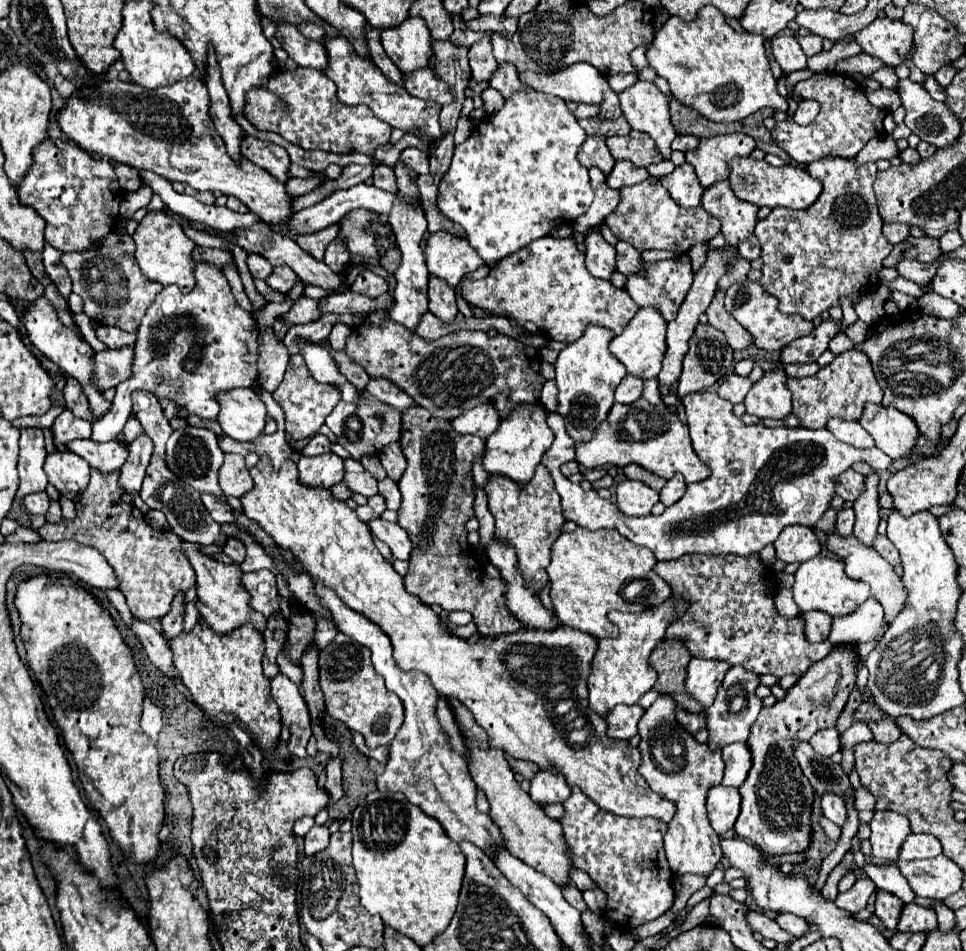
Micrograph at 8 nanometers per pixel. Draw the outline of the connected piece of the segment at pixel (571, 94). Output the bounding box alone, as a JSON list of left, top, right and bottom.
[520,63,622,119]

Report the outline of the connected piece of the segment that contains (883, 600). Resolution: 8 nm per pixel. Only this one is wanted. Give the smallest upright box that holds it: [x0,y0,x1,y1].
[826,529,904,623]

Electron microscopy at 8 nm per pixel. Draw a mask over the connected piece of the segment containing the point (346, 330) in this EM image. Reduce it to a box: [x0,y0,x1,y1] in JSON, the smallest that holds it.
[330,324,351,351]

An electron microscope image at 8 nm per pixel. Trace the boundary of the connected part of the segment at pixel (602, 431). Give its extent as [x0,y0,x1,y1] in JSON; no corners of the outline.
[576,397,710,485]

